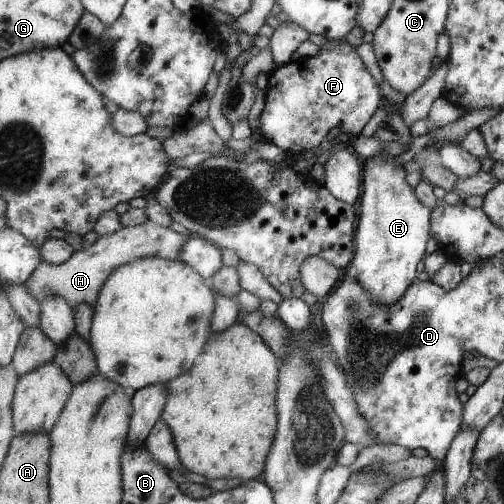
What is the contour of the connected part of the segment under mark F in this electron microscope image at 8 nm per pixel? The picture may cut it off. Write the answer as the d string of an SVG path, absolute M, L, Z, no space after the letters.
M345 39L343 41L342 46L323 45L316 56L295 57L287 64L276 67L274 72L269 74L265 94L266 106L260 116L260 134L267 142L283 150L287 157L302 155L306 150L318 148L327 138L328 132L336 126L342 128L345 138L359 136L366 126L366 122L380 106L380 96L382 96L380 88L376 86L374 78L362 64L357 52Z

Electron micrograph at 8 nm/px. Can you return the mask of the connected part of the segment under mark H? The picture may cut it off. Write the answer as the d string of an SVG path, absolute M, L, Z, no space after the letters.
M151 221L134 227L123 227L118 233L101 236L101 240L92 247L77 251L75 256L62 265L54 265L45 259L33 278L26 283L33 295L41 302L50 295L64 296L76 308L84 302L96 306L100 292L107 285L108 278L126 262L141 257L161 257L175 260L181 256L183 247L193 234L183 236L168 227L157 226Z

